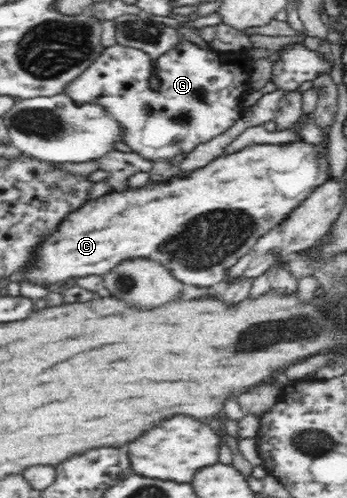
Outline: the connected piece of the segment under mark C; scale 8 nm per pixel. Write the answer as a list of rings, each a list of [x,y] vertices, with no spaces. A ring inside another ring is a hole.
[[[304,140],[289,145],[249,145],[239,153],[215,159],[203,169],[182,173],[183,177],[173,176],[162,182],[152,182],[151,187],[139,186],[139,189],[126,186],[123,191],[87,201],[80,209],[69,213],[55,231],[39,240],[29,261],[19,270],[27,283],[60,285],[77,277],[105,275],[129,259],[149,257],[171,271],[181,283],[201,287],[223,283],[228,280],[231,267],[243,260],[259,237],[279,225],[315,187],[329,179],[328,159],[326,155],[318,155],[314,147]]]

